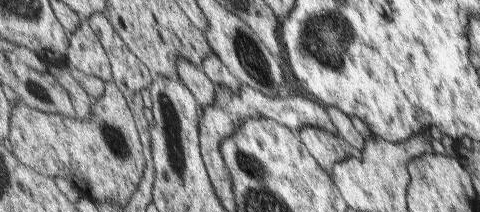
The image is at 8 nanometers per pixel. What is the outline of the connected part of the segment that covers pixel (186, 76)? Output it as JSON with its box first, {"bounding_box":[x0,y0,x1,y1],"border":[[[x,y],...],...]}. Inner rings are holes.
{"bounding_box":[176,58,215,109],"border":[[[179,58],[176,63],[179,80],[191,91],[199,107],[204,109],[215,102],[215,86],[205,75],[201,67]]]}

